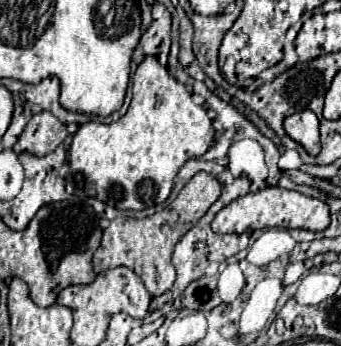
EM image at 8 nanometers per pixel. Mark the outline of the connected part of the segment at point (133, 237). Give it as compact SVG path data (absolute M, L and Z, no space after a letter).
M197 172L185 184L185 188L179 192L175 202L171 206L167 206L165 210L156 211L155 209L152 215L149 215L149 208L141 210L141 220L135 220L135 218L113 219L111 226L103 230L103 242L93 256L95 272L99 274L109 268L127 266L145 282L145 286L153 298L165 294L167 290L171 290L171 286L175 282L175 268L171 264L171 254L173 254L175 244L199 222L199 218L219 198L219 194L221 194L219 180L207 172Z

